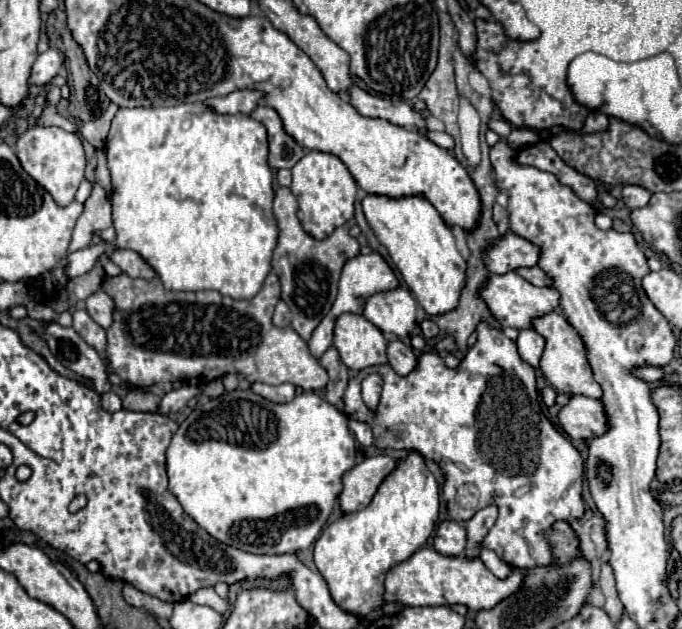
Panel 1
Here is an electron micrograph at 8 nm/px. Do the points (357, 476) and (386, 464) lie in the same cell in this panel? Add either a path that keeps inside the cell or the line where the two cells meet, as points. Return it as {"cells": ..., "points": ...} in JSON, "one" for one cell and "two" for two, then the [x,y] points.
{"cells":"one","points":[[370,464]]}

